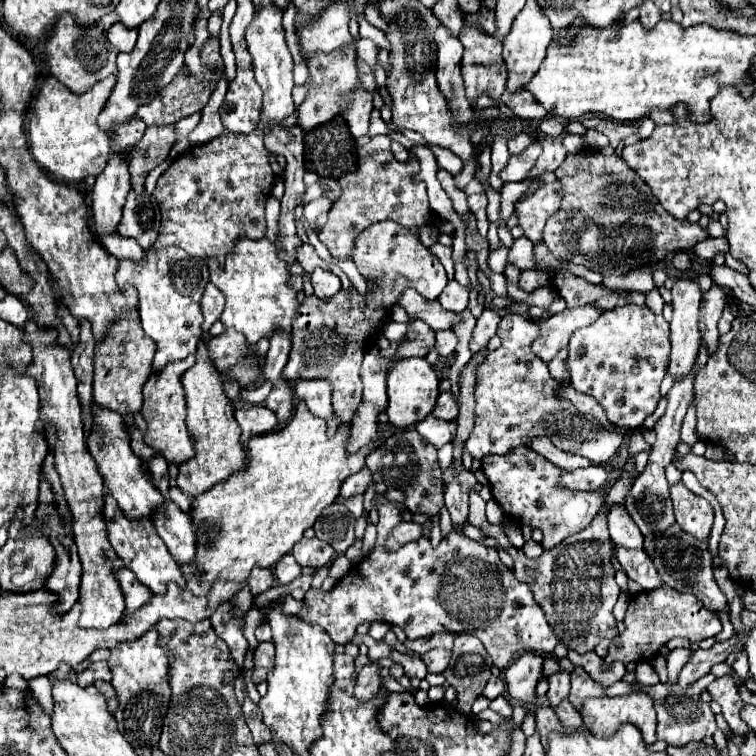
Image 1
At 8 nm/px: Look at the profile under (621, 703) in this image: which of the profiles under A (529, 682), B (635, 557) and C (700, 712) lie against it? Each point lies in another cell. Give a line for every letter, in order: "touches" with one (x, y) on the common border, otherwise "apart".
A: apart
B: apart
C: touches (654, 709)

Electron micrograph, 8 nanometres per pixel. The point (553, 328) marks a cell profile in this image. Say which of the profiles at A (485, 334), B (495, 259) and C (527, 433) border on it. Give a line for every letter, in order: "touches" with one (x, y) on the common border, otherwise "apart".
A: apart
B: apart
C: touches (532, 344)

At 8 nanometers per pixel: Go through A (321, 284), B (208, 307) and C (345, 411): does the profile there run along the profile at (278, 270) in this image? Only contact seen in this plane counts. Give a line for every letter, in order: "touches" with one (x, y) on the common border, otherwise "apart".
A: apart
B: touches (222, 295)
C: touches (293, 318)

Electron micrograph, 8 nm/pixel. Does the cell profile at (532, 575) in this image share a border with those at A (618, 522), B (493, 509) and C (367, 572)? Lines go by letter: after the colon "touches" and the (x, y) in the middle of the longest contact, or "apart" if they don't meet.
A: touches (607, 523)
B: touches (487, 519)
C: touches (537, 604)

